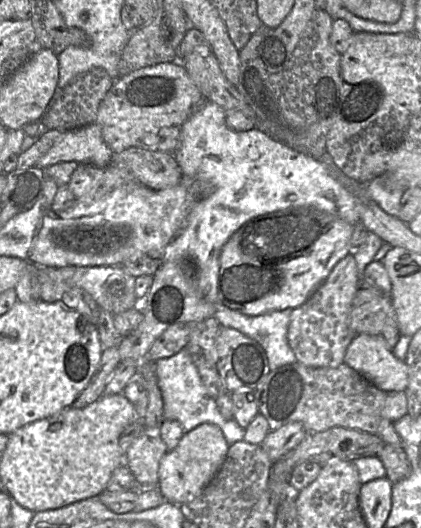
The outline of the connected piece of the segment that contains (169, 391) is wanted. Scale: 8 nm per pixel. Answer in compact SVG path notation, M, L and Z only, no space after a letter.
M186 348L177 354L154 361L155 373L163 399L164 420L178 421L184 432L189 432L200 424L208 423L218 426L231 446L244 440L245 430L233 419L225 419L220 413L216 399L207 391L192 357Z

